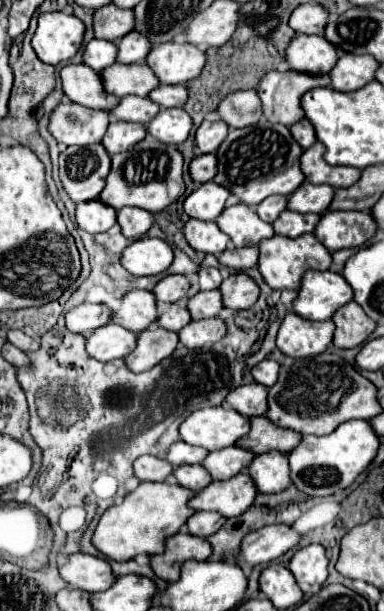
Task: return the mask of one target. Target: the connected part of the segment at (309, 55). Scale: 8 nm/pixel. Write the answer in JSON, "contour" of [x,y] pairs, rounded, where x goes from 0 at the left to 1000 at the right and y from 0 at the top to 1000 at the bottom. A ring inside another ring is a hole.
{"contour":[[[779,57],[747,77],[747,100],[758,113],[805,123],[857,119],[878,97],[878,77],[836,57]]]}

